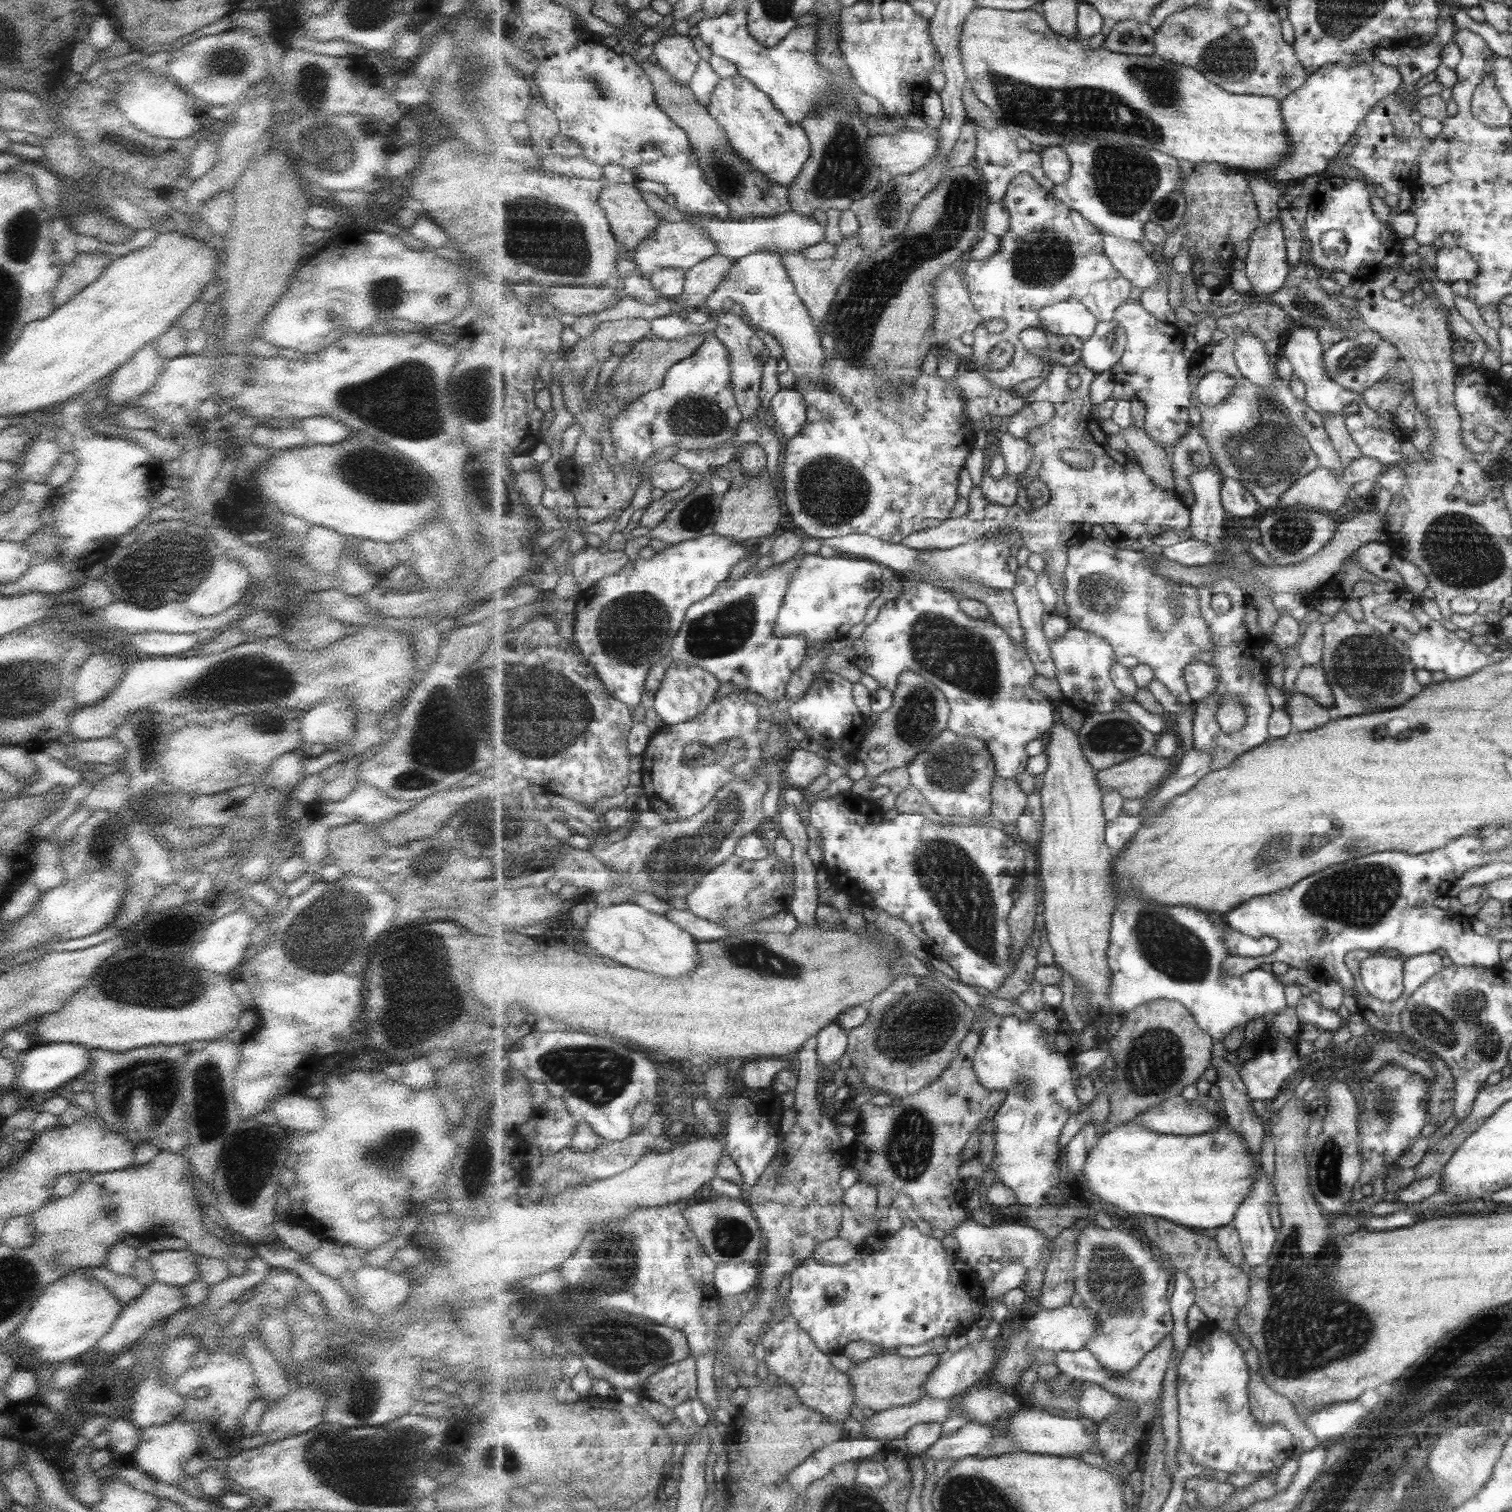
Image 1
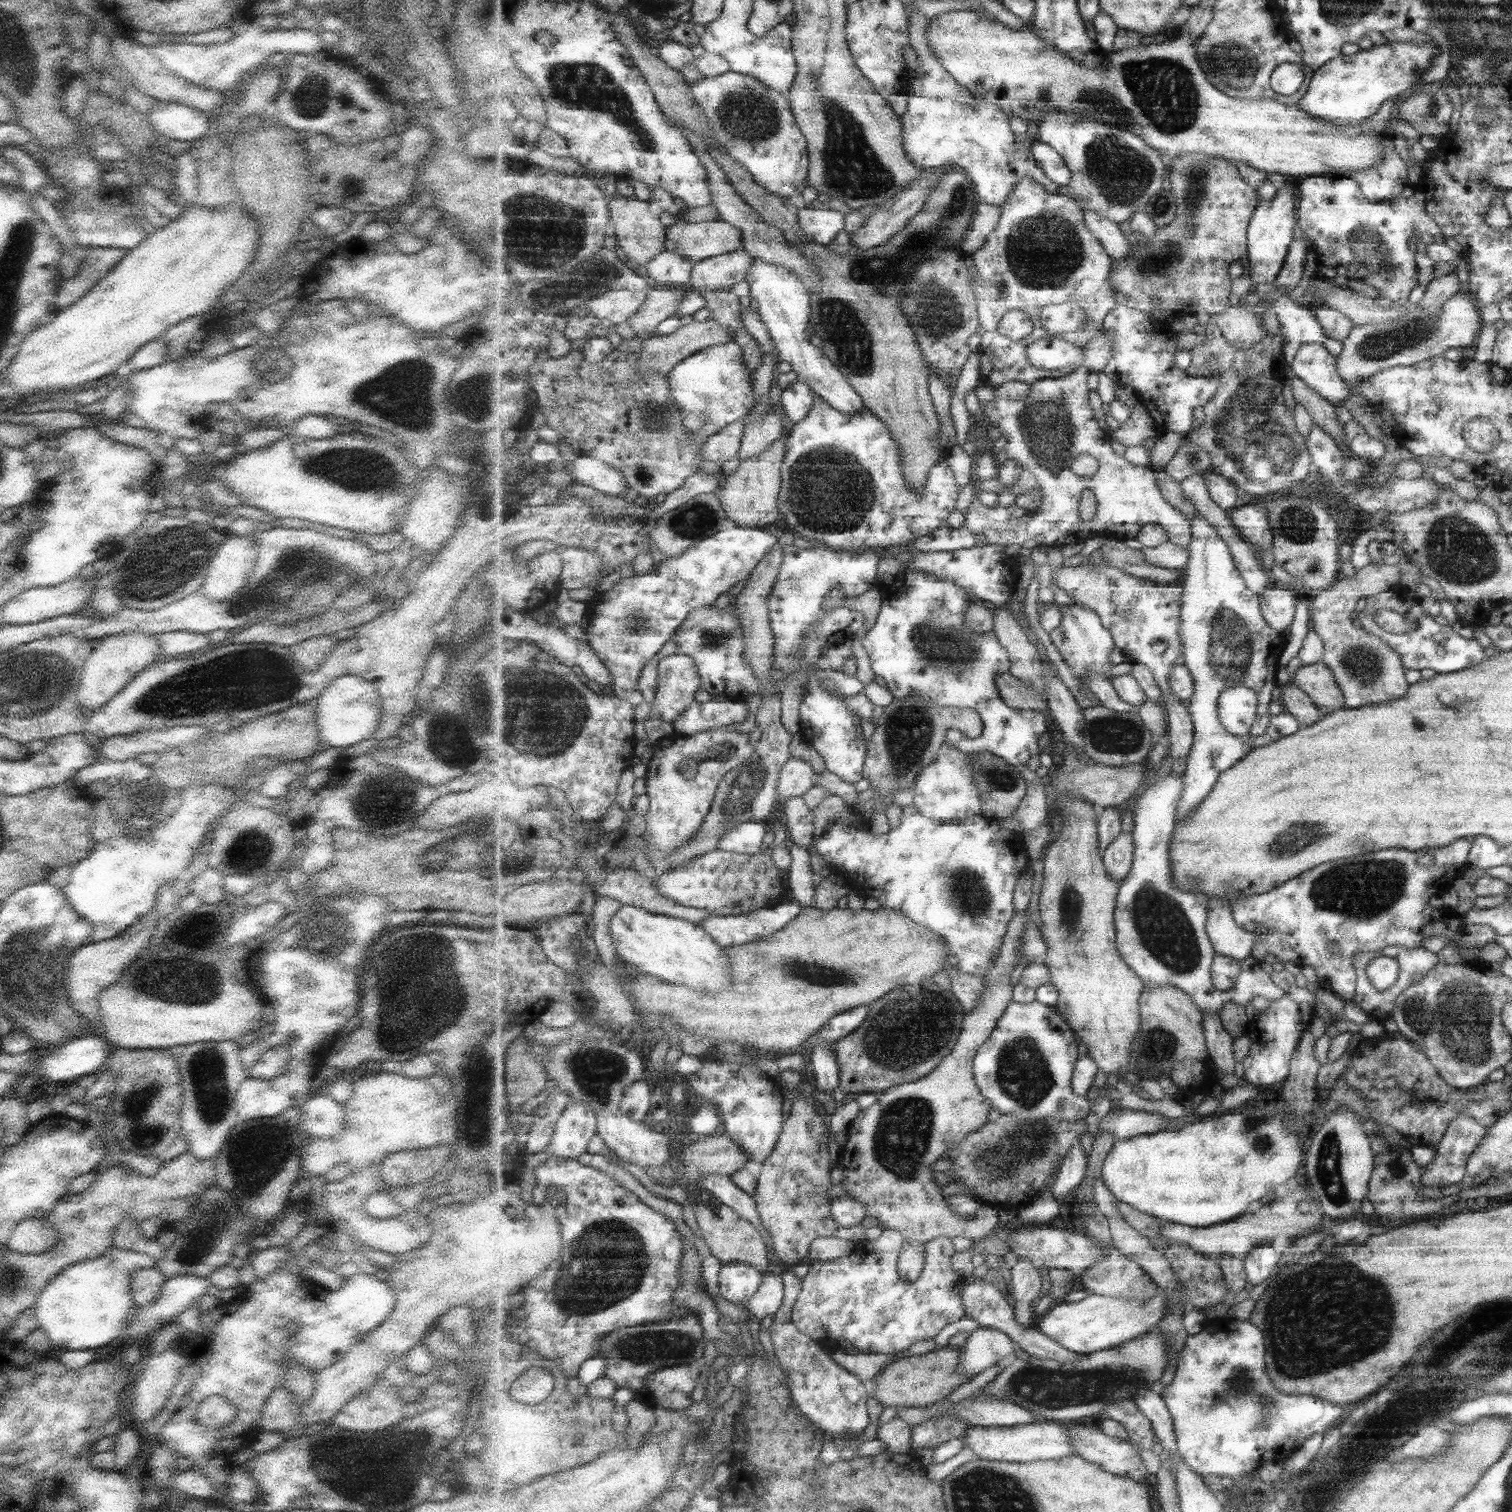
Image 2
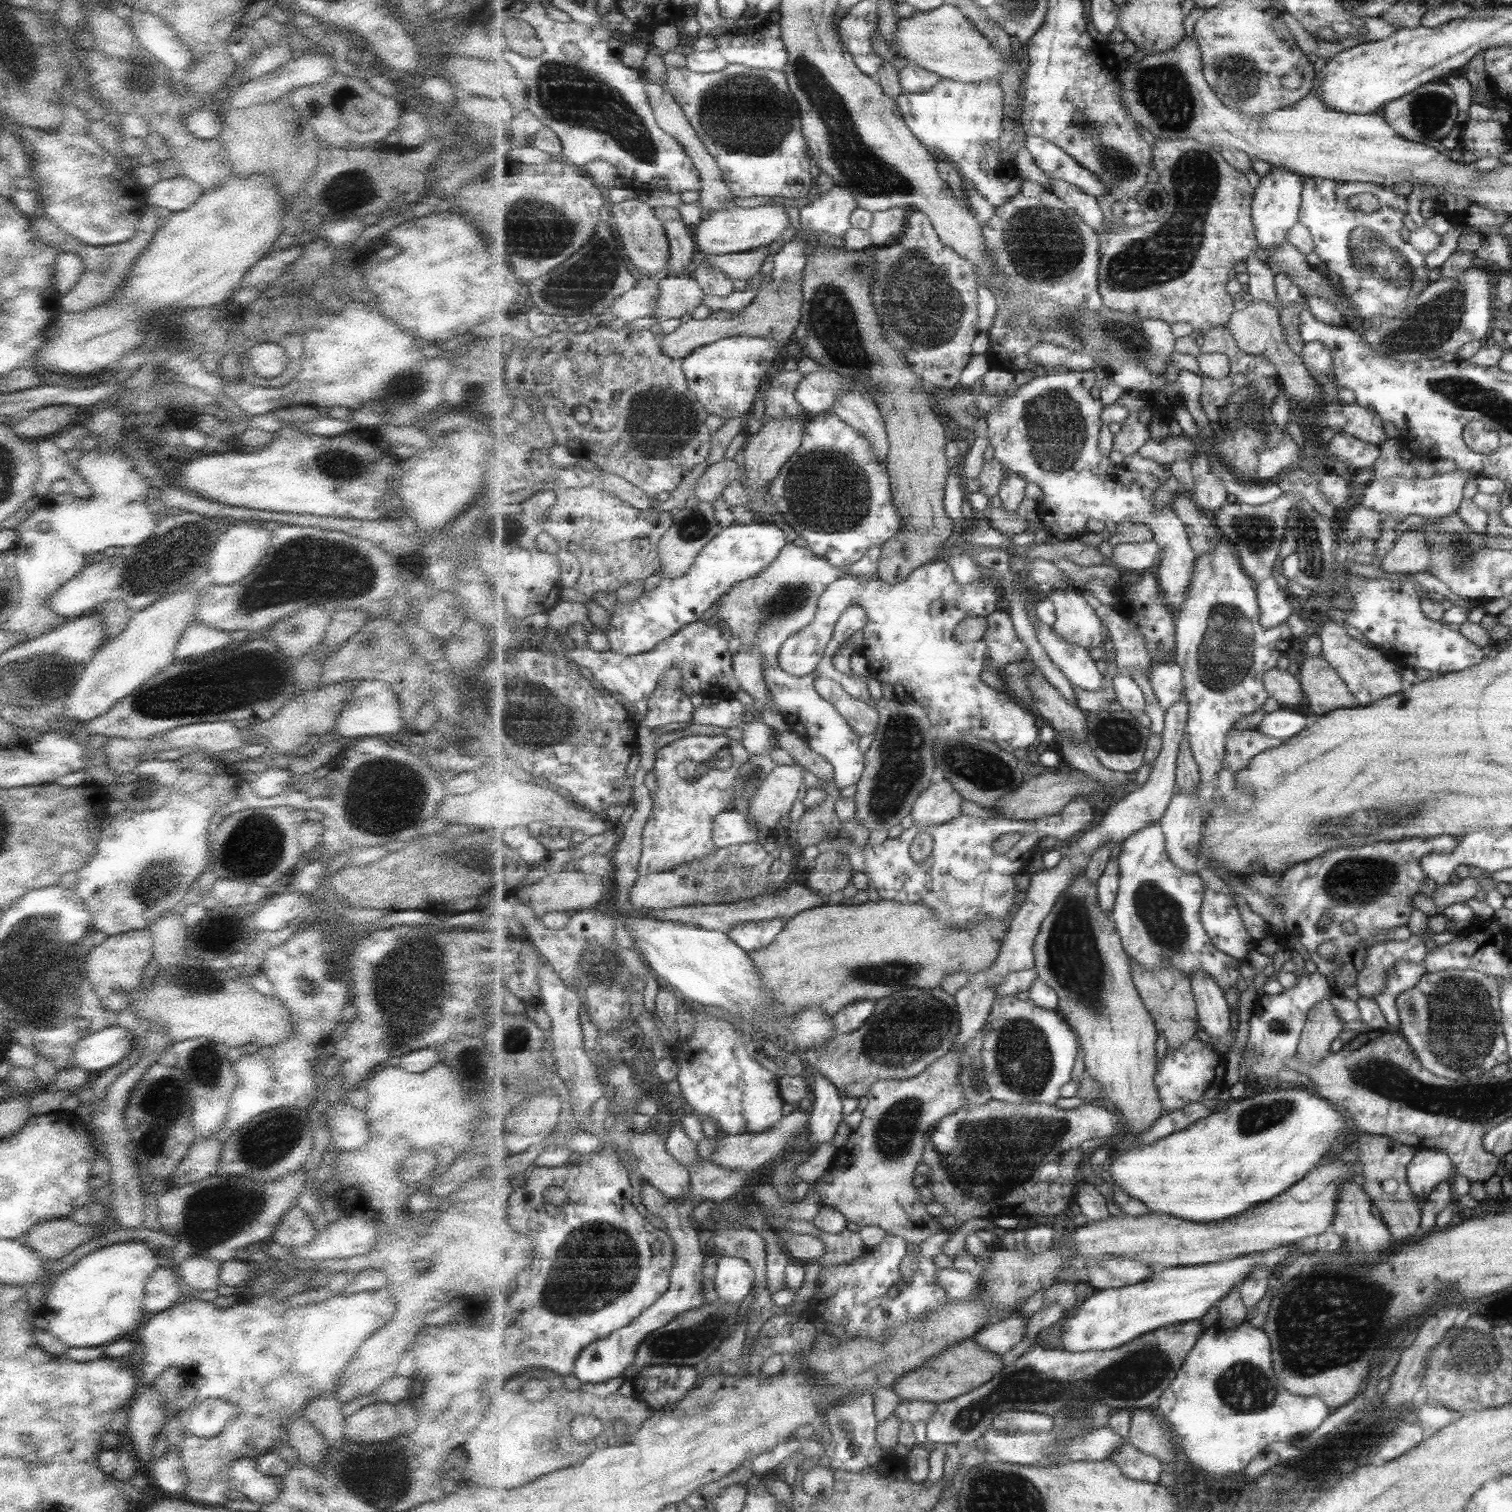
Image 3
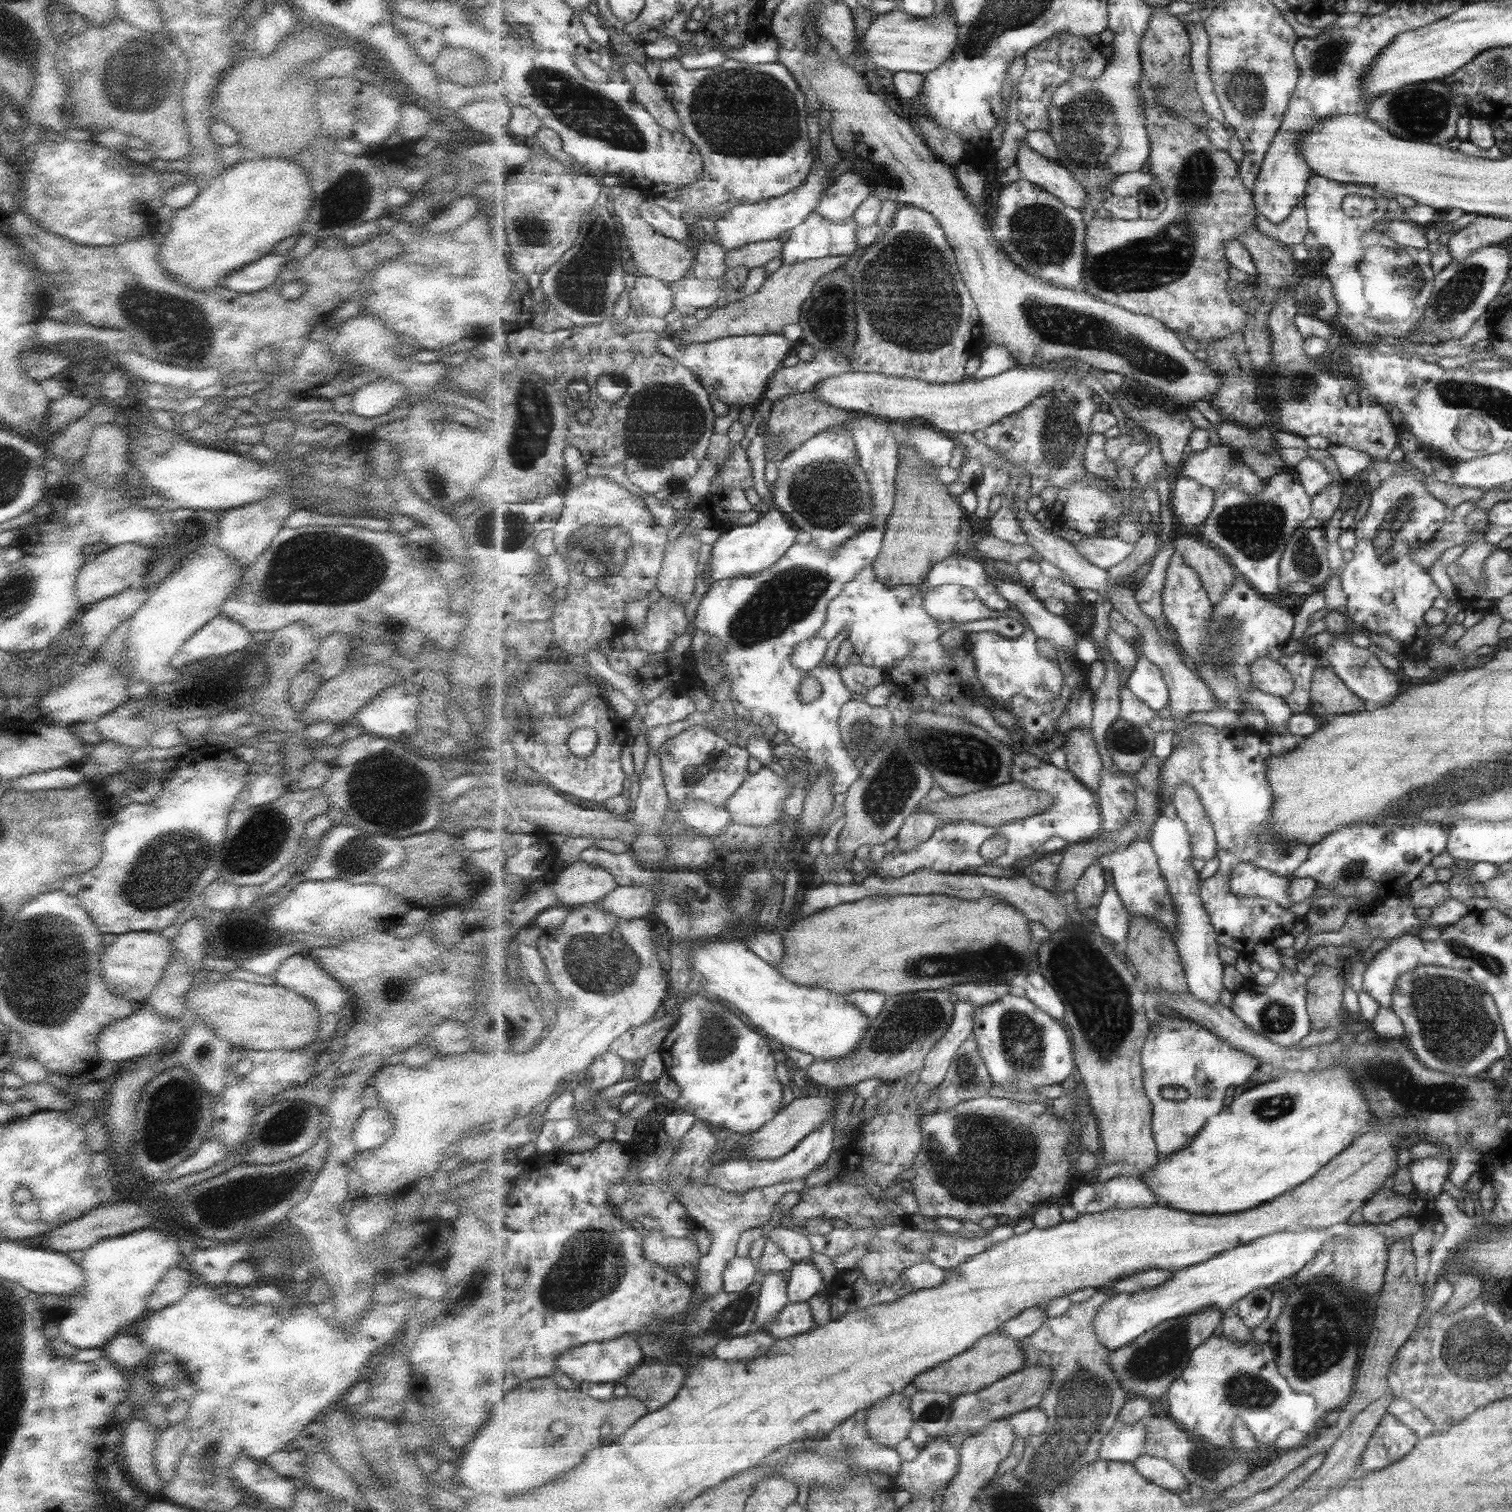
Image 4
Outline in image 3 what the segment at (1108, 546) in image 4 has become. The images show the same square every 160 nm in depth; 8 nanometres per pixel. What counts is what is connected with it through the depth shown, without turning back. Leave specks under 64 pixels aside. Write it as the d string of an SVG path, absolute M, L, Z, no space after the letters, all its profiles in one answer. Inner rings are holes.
M1155 540L1139 544L1118 544L1113 547L1110 558L1116 569L1140 574L1158 566L1159 550L1162 550L1162 547Z

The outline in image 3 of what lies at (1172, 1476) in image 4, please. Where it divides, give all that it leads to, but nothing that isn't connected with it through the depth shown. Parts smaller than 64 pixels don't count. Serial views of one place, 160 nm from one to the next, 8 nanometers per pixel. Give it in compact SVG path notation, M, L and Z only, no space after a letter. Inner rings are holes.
M1129 1441L1110 1459L1129 1478L1149 1483L1158 1483L1161 1480L1163 1466L1160 1460L1135 1448Z

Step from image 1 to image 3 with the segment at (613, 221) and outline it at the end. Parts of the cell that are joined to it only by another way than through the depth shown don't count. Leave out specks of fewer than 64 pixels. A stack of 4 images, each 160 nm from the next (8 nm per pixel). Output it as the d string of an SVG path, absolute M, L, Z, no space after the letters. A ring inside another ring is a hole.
M635 198L635 200L615 203L612 206L612 216L615 223L614 228L620 234L624 244L626 259L637 268L641 277L660 277L666 274L670 266L670 242L664 222L655 216L655 210L647 202Z

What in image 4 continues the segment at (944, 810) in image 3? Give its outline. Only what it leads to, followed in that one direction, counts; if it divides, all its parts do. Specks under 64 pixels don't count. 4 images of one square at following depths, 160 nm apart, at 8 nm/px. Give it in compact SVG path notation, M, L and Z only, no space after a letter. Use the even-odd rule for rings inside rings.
M917 811L906 818L903 826L896 837L897 848L901 853L909 853L915 847L923 845L935 834L939 828L938 818L930 812Z

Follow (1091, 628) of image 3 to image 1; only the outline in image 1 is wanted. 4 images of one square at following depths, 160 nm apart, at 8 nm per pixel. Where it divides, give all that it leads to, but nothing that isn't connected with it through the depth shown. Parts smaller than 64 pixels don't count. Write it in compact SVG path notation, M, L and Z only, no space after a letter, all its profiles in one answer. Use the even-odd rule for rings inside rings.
M1072 626L1061 638L1051 641L1051 652L1065 702L1084 716L1113 712L1120 709L1120 702L1125 697L1134 699L1133 696L1124 696L1111 678L1111 667L1118 658L1113 646L1105 638Z

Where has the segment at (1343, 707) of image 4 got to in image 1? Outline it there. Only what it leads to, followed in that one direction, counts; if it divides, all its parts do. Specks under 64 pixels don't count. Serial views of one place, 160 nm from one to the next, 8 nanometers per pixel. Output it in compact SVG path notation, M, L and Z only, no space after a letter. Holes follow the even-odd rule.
M1323 665L1304 666L1297 677L1295 693L1309 695L1319 704L1331 708L1335 704L1334 690L1331 688Z

